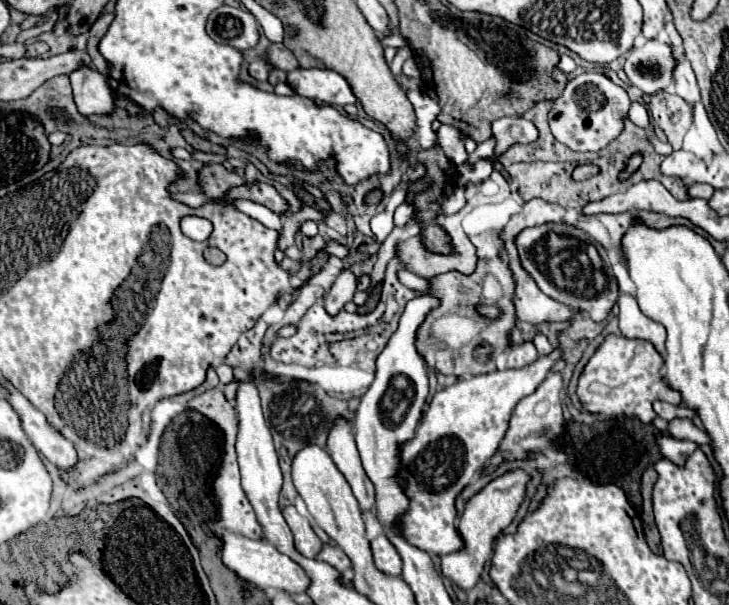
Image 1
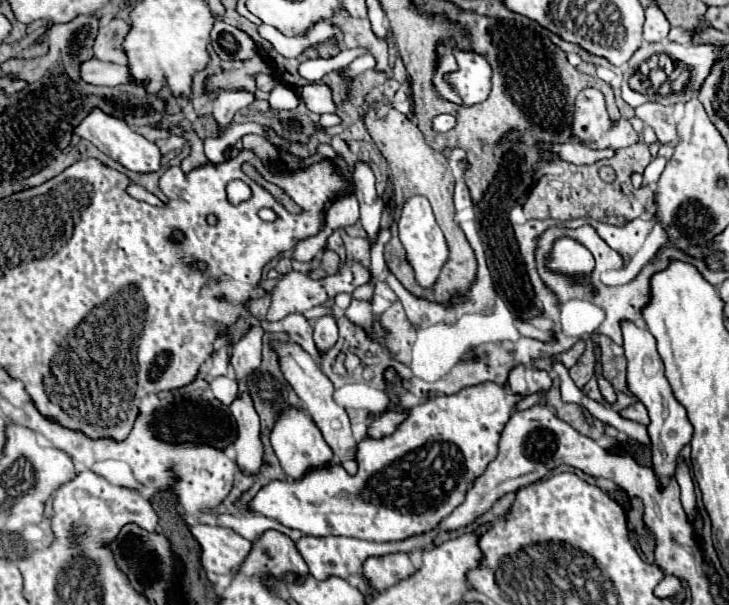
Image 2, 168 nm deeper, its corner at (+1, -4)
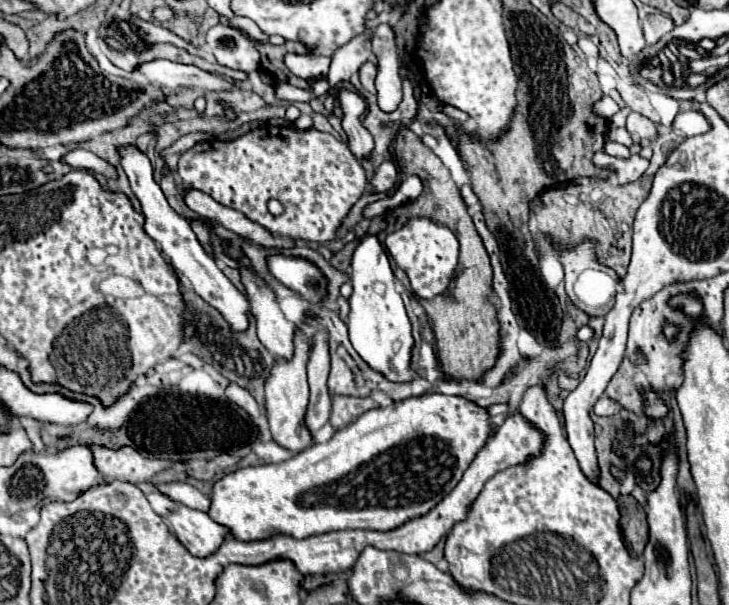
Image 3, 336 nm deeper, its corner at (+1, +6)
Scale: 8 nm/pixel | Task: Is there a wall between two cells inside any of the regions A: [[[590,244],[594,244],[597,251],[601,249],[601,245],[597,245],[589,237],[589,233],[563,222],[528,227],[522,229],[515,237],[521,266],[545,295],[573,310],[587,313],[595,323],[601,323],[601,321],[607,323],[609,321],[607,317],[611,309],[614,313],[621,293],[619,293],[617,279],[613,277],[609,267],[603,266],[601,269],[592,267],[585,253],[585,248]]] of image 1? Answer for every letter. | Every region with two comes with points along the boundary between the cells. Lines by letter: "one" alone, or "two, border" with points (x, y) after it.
A: one

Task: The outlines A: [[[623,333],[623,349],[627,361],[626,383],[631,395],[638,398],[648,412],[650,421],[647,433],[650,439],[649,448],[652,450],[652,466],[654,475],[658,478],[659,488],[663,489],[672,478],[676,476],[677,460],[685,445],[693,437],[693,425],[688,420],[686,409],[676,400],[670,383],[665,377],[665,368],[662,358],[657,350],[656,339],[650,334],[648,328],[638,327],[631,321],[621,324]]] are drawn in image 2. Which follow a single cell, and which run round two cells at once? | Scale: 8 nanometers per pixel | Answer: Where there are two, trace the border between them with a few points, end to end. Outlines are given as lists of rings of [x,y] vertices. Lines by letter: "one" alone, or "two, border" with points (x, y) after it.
A: one

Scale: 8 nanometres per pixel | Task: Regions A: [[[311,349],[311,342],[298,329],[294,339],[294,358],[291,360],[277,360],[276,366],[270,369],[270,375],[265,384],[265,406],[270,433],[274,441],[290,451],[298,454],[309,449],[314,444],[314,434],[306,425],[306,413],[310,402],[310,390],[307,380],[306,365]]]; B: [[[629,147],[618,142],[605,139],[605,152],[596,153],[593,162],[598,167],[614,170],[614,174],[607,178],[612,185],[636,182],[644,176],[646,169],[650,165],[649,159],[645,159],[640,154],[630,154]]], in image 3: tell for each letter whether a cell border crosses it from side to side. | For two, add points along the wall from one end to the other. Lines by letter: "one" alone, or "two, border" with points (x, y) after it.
A: one
B: two, border (604, 152), (623, 159), (627, 159), (631, 155)

